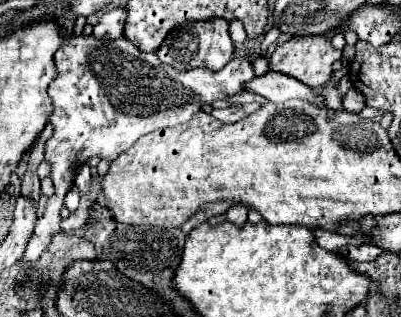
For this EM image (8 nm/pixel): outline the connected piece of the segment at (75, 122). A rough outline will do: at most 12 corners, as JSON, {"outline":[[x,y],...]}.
{"outline":[[63,35],[55,193],[16,288],[59,233],[75,171],[243,91],[247,59],[175,71],[127,39]]}

